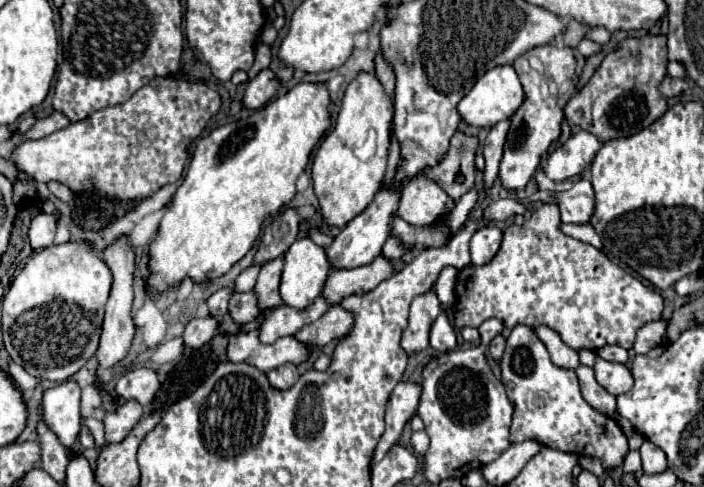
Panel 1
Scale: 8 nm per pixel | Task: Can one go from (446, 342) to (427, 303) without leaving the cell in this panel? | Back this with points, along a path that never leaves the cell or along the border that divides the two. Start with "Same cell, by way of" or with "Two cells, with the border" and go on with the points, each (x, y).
Two cells, with the border (429, 345), (430, 328), (432, 327), (434, 320), (436, 320), (436, 318), (438, 318), (438, 316), (444, 310)

